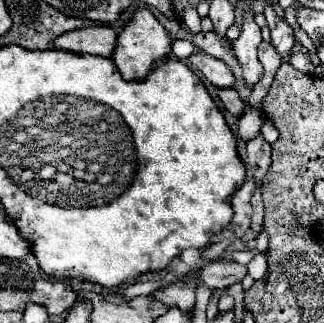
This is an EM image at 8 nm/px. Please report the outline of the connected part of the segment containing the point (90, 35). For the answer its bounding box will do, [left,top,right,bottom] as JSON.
[53,25,117,57]

